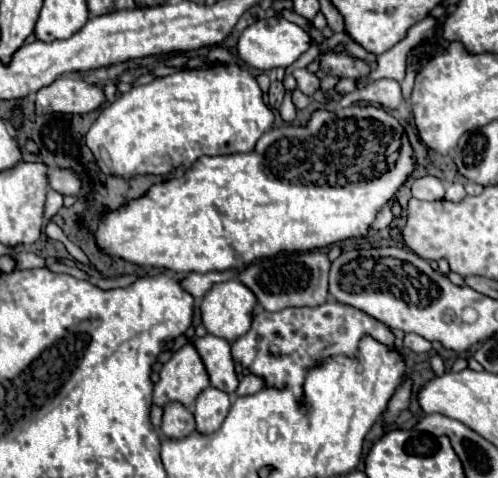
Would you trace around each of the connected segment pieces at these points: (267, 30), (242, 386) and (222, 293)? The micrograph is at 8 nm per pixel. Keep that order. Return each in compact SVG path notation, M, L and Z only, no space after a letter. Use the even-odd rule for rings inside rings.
M265 18L265 20L259 20L257 24L245 28L245 32L239 36L237 52L239 52L239 58L243 62L247 62L251 68L271 70L271 68L287 68L309 46L311 46L311 36L301 26L297 26L285 18Z
M247 374L241 378L239 386L237 386L237 396L247 396L247 394L257 394L259 390L263 388L263 380L259 376L253 376L253 374Z
M239 280L213 284L201 300L201 320L209 334L229 342L243 336L253 320L257 298Z

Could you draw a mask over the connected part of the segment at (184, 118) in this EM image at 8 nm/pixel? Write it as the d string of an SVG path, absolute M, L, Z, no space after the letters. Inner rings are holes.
M213 64L209 68L203 68L203 70L183 70L183 72L177 72L177 74L171 74L171 76L165 76L165 78L157 78L153 80L151 84L147 86L135 86L133 90L121 94L113 104L105 106L99 114L99 118L95 120L95 124L89 128L87 132L87 144L97 160L97 166L101 168L101 172L113 172L115 176L133 176L133 174L169 174L173 170L187 170L199 156L217 156L217 154L235 154L235 152L251 152L255 142L261 138L263 132L267 132L271 126L273 126L273 110L261 100L261 88L257 86L257 80L255 76L247 70L247 68L241 68L237 64L229 64L229 66L223 66L223 64Z

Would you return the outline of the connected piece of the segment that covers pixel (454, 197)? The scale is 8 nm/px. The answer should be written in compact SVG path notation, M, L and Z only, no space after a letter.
M453 182L453 184L447 184L447 192L445 192L445 198L449 200L449 202L459 202L459 200L463 200L467 194L465 194L465 188L463 188L463 184L459 184L459 182Z

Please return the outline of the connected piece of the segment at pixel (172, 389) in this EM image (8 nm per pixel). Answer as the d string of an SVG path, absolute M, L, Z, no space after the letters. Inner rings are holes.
M185 344L177 350L171 360L163 364L159 376L153 390L153 402L157 406L179 402L185 408L191 408L199 392L209 386L209 376L193 344Z

